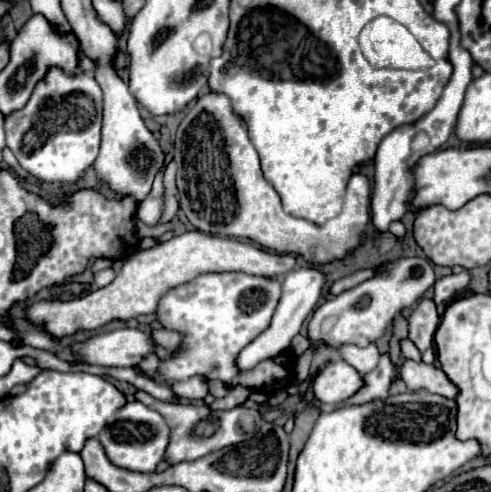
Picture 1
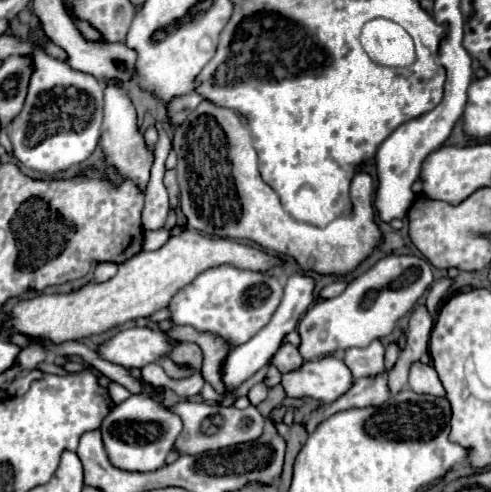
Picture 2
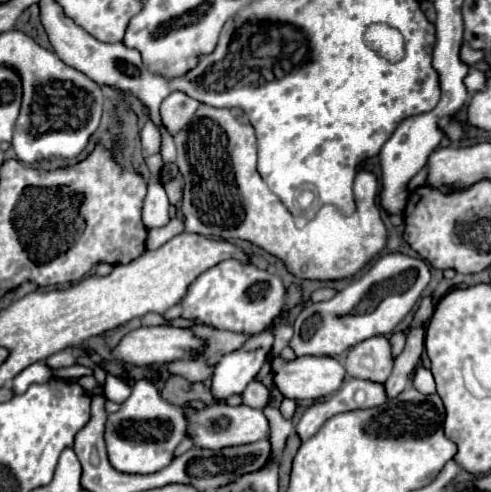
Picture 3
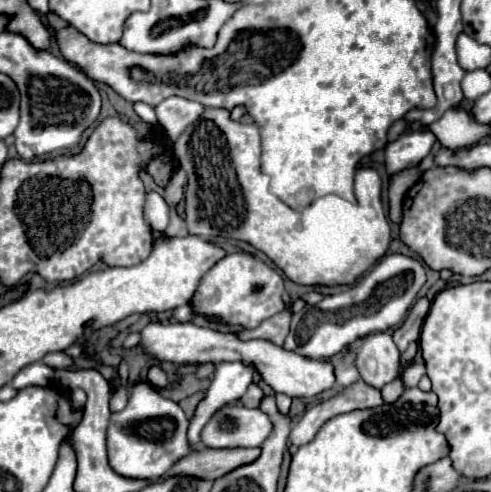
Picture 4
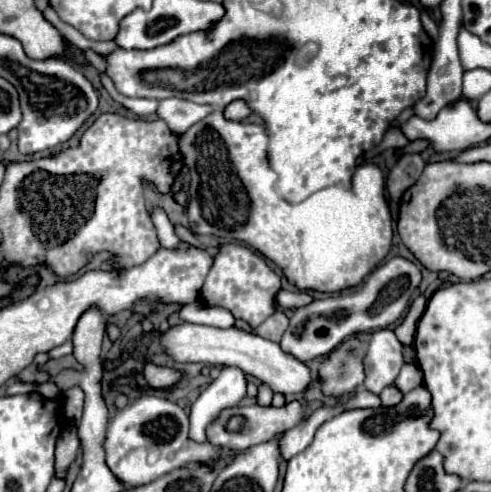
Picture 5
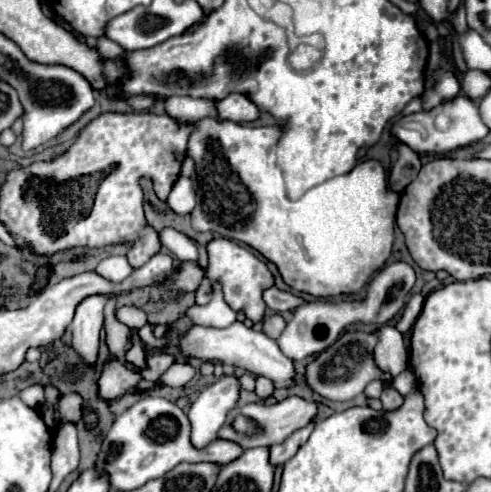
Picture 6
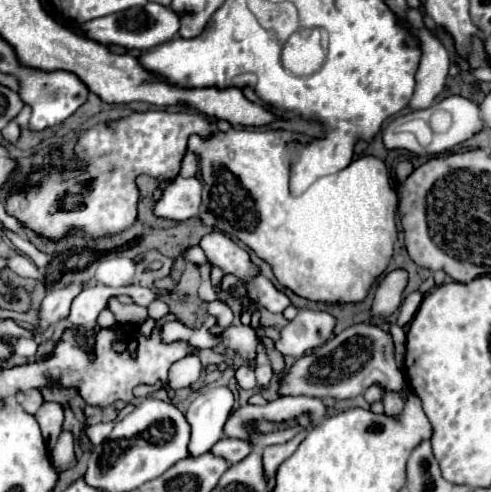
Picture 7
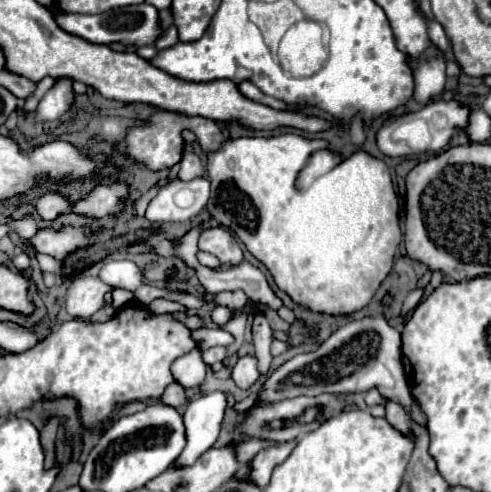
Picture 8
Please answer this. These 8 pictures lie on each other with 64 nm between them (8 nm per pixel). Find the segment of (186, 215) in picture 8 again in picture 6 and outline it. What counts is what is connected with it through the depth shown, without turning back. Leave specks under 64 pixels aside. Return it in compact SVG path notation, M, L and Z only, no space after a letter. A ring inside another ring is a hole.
M180 176L174 186L172 192L168 196L168 206L176 212L176 214L190 214L192 208L196 206L196 186L190 178Z

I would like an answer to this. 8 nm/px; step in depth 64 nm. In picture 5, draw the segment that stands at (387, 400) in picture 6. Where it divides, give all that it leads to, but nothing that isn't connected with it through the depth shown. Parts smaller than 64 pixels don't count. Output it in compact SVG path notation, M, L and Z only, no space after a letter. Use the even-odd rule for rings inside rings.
M388 386L380 392L380 400L382 400L382 406L396 406L402 400L402 392L396 386Z

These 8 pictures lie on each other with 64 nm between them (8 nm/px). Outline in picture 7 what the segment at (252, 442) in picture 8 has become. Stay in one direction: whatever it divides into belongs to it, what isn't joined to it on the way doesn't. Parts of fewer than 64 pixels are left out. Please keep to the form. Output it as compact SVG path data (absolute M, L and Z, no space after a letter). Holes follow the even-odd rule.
M222 438L214 444L214 448L210 450L214 456L220 456L224 460L228 460L230 464L240 462L244 456L248 456L248 452L252 452L252 446L246 440L238 440L238 438Z

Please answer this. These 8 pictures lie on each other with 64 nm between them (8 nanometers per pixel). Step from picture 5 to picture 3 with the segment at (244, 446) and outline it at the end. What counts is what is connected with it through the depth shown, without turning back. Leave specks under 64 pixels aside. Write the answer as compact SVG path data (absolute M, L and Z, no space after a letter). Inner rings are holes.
M222 402L204 406L200 410L196 408L186 408L184 416L188 420L186 436L192 436L194 446L198 448L208 448L208 450L220 450L226 446L240 446L240 444L252 444L256 440L262 440L270 426L262 410L250 408L250 406L228 406Z

